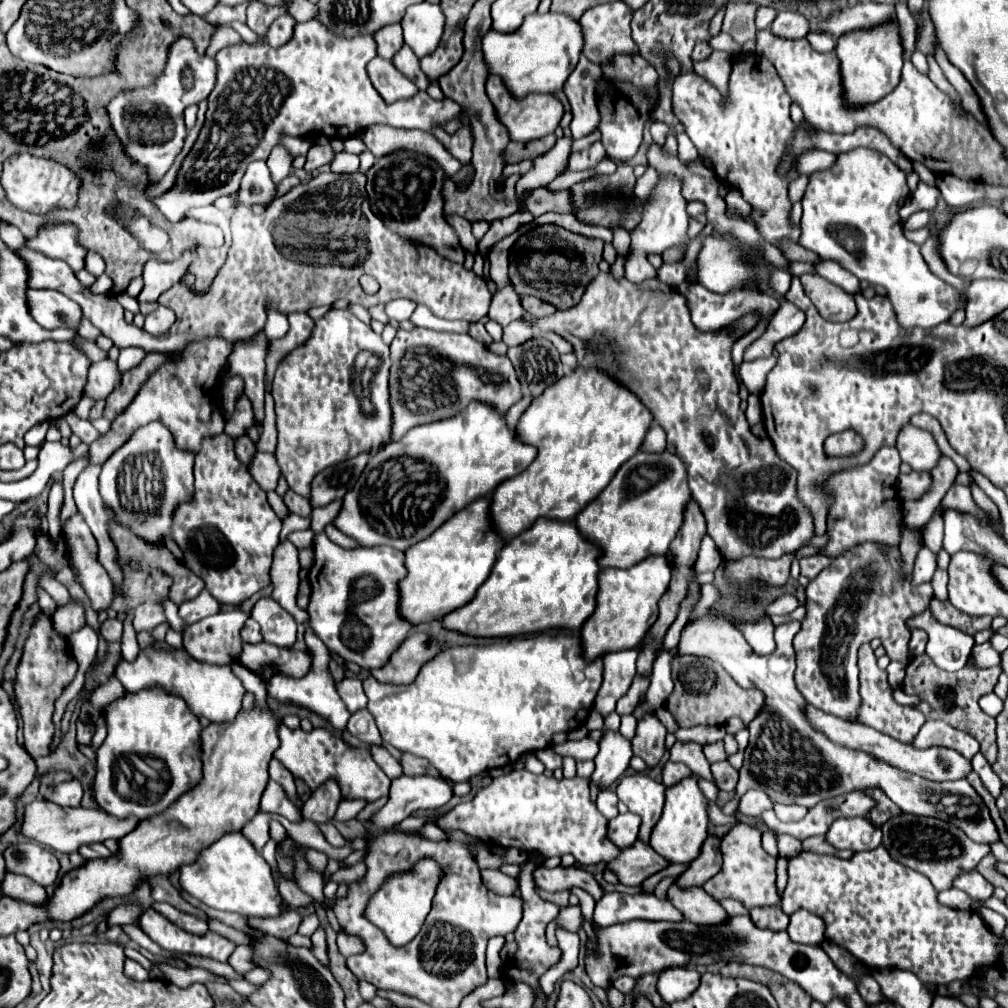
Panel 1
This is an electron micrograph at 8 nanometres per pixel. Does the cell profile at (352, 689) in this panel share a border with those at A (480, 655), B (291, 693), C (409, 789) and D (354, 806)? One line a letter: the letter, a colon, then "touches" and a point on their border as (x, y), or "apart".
A: touches (364, 692)
B: touches (341, 699)
C: apart
D: apart

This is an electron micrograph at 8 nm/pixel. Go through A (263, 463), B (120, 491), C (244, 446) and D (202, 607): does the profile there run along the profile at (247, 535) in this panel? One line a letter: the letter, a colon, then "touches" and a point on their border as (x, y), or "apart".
A: touches (254, 479)
B: touches (185, 500)
C: touches (237, 455)
D: touches (213, 596)

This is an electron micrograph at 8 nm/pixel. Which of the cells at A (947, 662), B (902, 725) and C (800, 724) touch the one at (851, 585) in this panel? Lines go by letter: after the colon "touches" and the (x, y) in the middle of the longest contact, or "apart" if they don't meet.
A: touches (912, 615)
B: touches (859, 681)
C: touches (795, 665)

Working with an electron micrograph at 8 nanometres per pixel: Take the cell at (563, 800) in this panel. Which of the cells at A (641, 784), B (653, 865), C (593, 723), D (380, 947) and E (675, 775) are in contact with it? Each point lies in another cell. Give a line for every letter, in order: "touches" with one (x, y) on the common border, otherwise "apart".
A: apart
B: touches (613, 858)
C: apart
D: touches (465, 833)
E: apart

